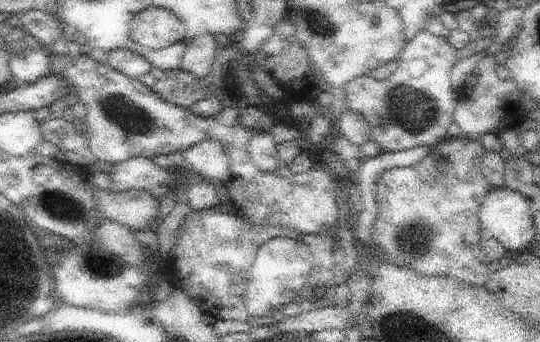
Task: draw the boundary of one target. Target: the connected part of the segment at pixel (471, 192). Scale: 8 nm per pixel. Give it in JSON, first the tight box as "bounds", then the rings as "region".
{"bounds":[372,136,492,288],"region":[[[445,136],[438,147],[417,166],[395,167],[377,179],[378,213],[372,241],[385,260],[398,267],[413,268],[425,276],[452,276],[477,288],[485,287],[492,267],[483,252],[480,239],[484,235],[480,223],[480,208],[492,189],[481,172],[484,146],[466,137]]]}

